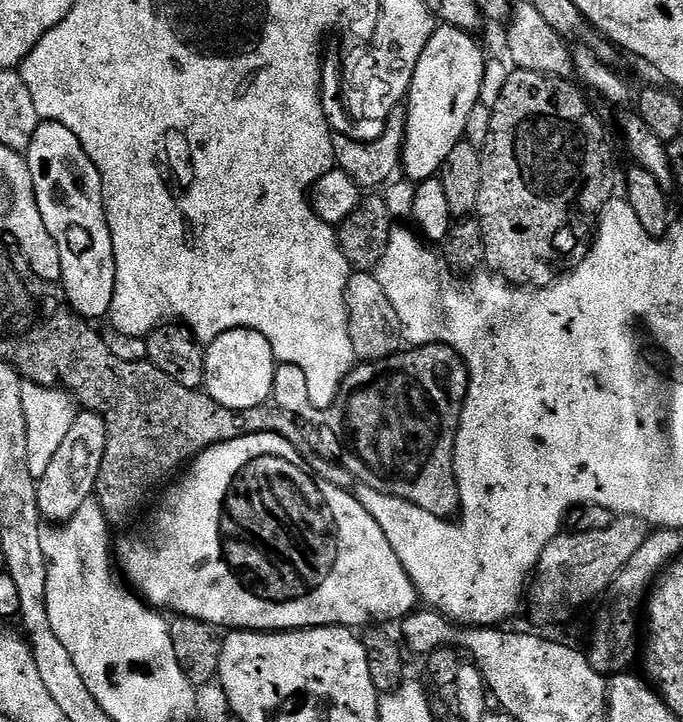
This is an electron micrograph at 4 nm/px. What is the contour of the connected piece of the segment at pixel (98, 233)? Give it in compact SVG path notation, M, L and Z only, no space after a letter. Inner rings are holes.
M42 122L38 125L26 159L42 222L46 222L46 230L50 230L54 242L58 242L58 254L62 257L60 280L68 302L85 320L103 321L114 298L116 263L104 209L102 178L82 142L61 124Z

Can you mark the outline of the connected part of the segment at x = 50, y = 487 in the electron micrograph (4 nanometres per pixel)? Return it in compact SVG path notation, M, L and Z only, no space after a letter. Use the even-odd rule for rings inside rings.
M91 410L81 411L74 418L74 426L66 434L62 446L58 446L58 454L46 466L46 470L38 477L36 497L43 519L58 524L70 519L73 514L86 503L96 490L96 479L106 454L108 445L108 427L102 416Z

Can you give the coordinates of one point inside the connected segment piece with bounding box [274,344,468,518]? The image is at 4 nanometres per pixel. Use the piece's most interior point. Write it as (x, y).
(396, 419)

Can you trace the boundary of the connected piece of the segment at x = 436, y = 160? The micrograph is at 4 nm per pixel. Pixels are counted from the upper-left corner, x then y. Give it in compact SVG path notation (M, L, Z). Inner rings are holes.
M437 27L426 43L414 70L412 86L406 99L408 125L404 135L402 172L412 182L433 179L446 162L450 150L465 139L468 119L476 104L481 103L484 90L486 55L477 37L460 28Z

